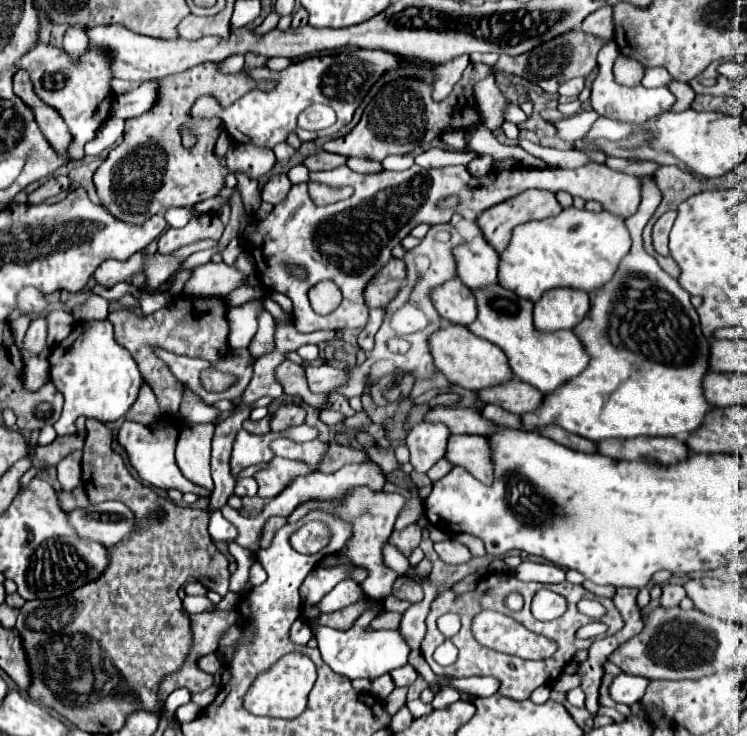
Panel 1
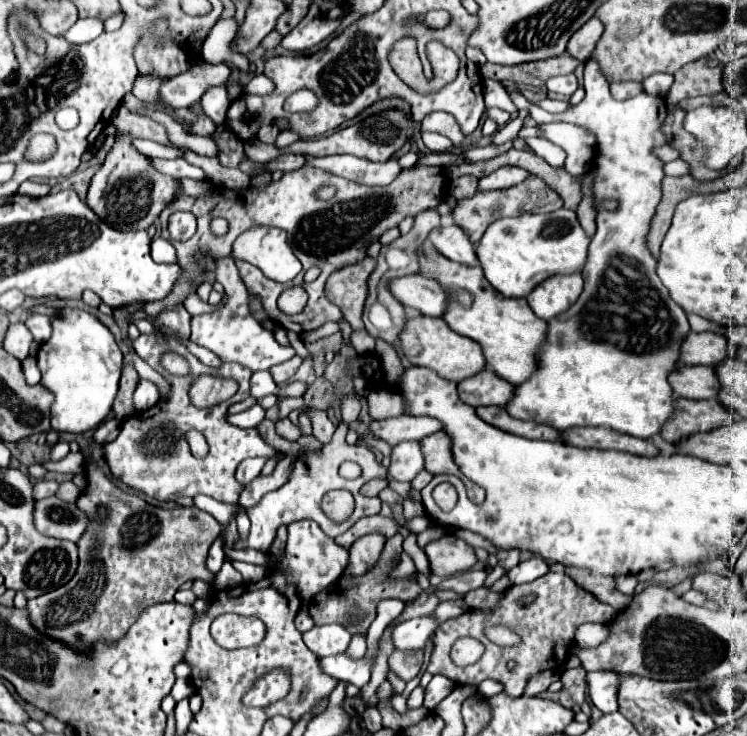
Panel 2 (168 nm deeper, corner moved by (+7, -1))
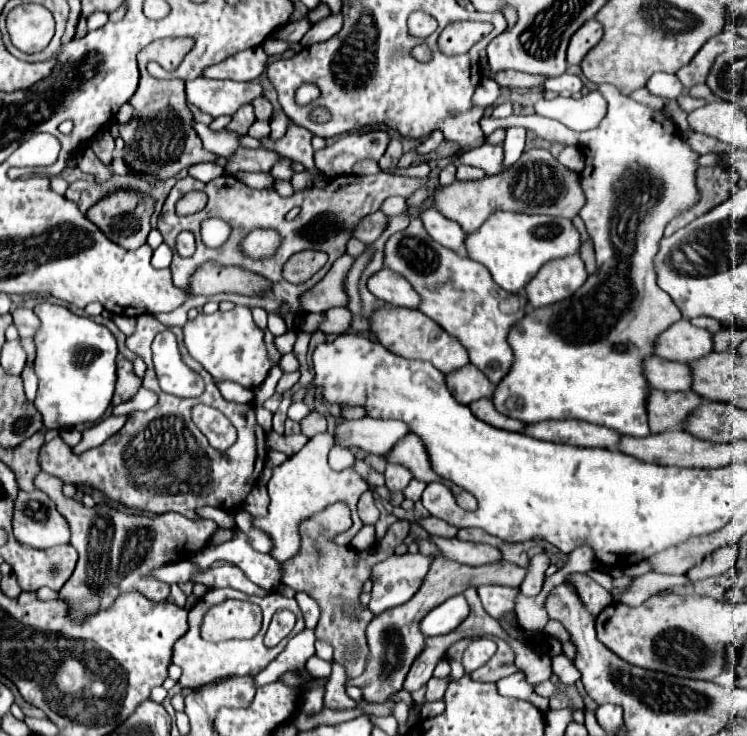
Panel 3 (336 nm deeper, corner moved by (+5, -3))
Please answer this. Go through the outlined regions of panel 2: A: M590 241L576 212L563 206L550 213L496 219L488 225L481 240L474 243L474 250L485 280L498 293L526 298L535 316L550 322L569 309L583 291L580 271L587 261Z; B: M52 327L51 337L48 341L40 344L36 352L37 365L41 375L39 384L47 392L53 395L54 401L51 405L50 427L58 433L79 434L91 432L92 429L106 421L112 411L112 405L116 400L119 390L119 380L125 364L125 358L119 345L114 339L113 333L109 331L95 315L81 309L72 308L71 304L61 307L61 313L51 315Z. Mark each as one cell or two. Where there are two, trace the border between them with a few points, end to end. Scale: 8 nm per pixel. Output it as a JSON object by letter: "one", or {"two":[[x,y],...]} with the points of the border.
{"A":{"two":[[579,272],[549,276],[542,280],[526,298]]},"B":"one"}

